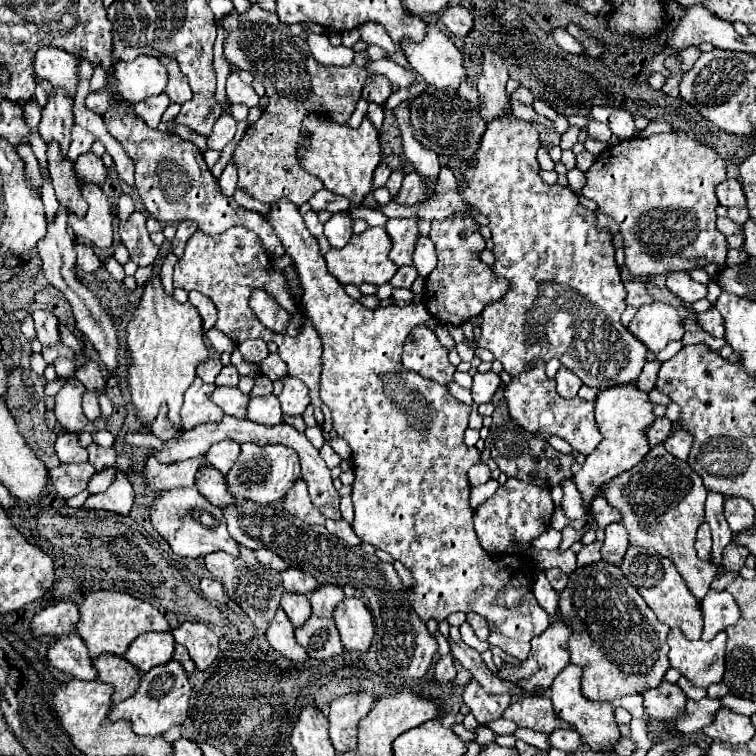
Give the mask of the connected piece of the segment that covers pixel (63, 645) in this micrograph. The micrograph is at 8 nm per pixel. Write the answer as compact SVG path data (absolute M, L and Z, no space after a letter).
M71 632L67 636L55 636L55 642L49 646L45 658L53 668L67 672L73 678L79 678L79 680L97 678L87 646L83 644L77 632Z

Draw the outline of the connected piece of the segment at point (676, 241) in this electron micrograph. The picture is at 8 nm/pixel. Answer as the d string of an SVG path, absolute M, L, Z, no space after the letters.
M669 132L647 138L629 138L615 146L607 146L585 172L585 186L581 194L595 200L603 214L609 214L619 222L621 234L625 236L625 264L633 276L647 278L665 270L685 272L687 268L705 266L709 262L725 266L729 246L715 226L715 208L719 204L715 186L725 178L725 160L713 148L703 146L681 132Z

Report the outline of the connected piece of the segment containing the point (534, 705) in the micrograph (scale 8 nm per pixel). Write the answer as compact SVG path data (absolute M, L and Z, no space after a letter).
M525 696L519 702L513 702L503 716L513 720L517 726L539 730L545 734L551 734L557 728L571 728L567 722L555 716L549 696Z

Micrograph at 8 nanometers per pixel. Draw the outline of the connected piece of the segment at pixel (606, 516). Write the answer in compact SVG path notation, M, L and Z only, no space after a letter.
M603 496L595 497L591 505L591 512L597 526L601 526L601 528L605 528L611 522L619 522L621 520L621 512L615 506L607 504L607 500Z

